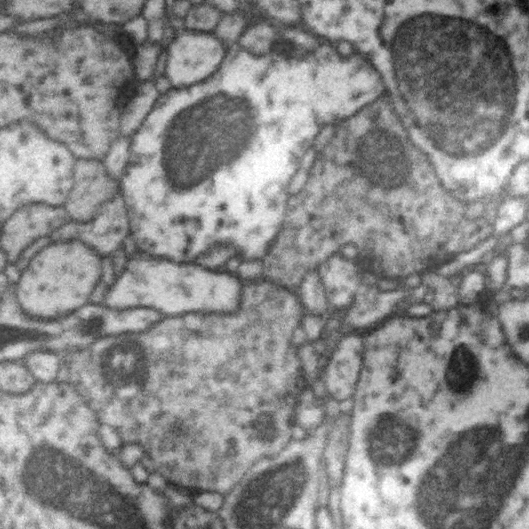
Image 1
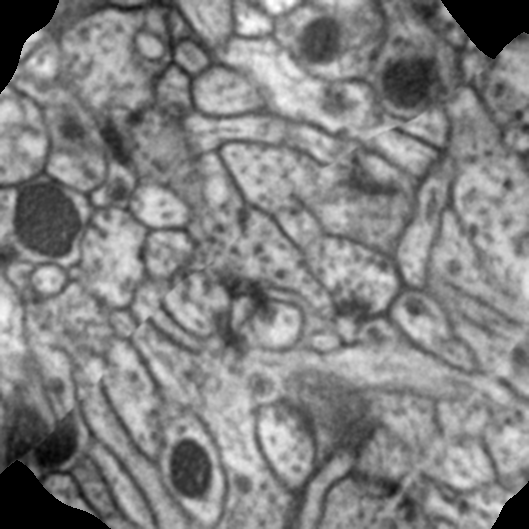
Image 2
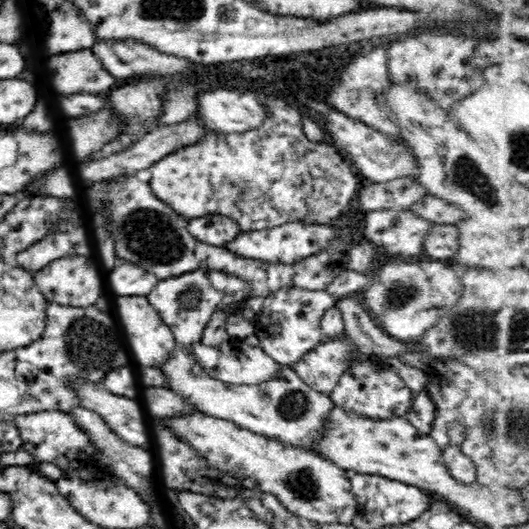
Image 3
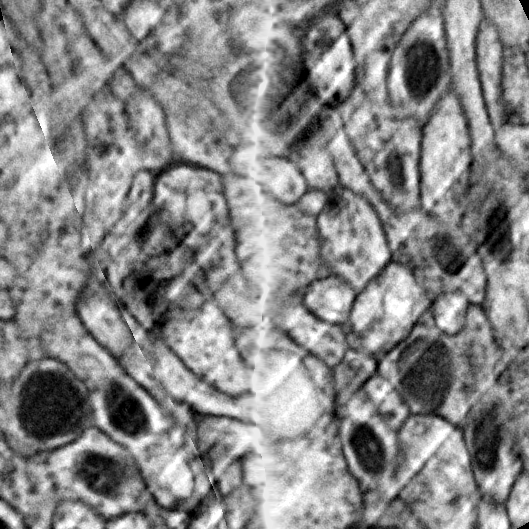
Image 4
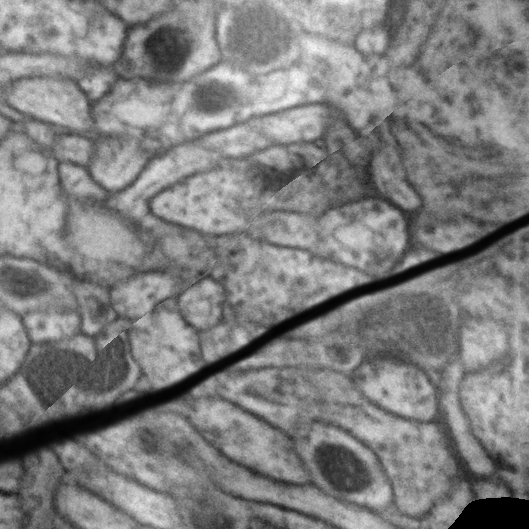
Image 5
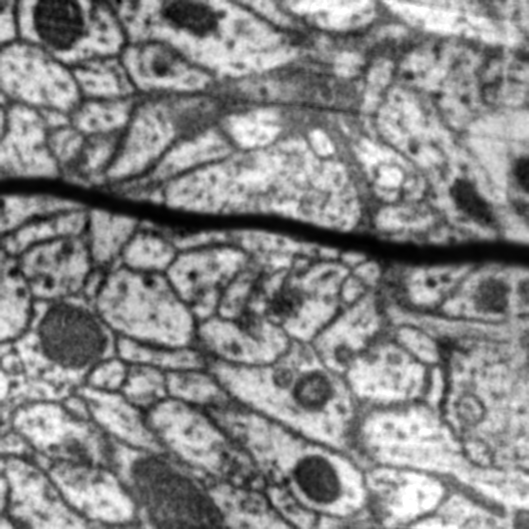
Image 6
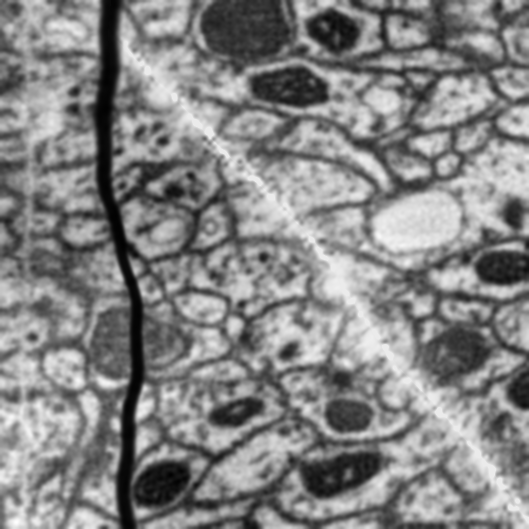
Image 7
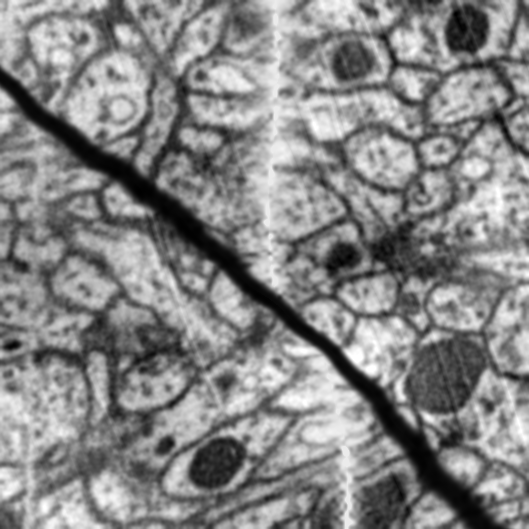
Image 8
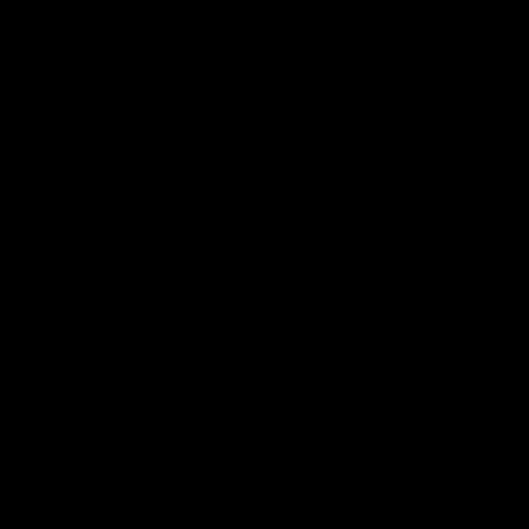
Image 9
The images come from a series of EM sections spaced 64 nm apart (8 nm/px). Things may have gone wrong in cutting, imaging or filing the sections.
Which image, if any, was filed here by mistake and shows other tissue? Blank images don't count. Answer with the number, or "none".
1

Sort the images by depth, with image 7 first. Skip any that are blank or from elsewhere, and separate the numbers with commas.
7, 4, 5, 2, 8, 6, 3

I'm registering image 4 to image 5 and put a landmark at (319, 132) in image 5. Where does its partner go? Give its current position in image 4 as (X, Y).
(105, 306)

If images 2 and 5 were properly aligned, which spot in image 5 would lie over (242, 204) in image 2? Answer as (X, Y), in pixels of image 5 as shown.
(204, 241)

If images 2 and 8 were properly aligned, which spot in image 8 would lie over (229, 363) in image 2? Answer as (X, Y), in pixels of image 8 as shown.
(247, 356)

